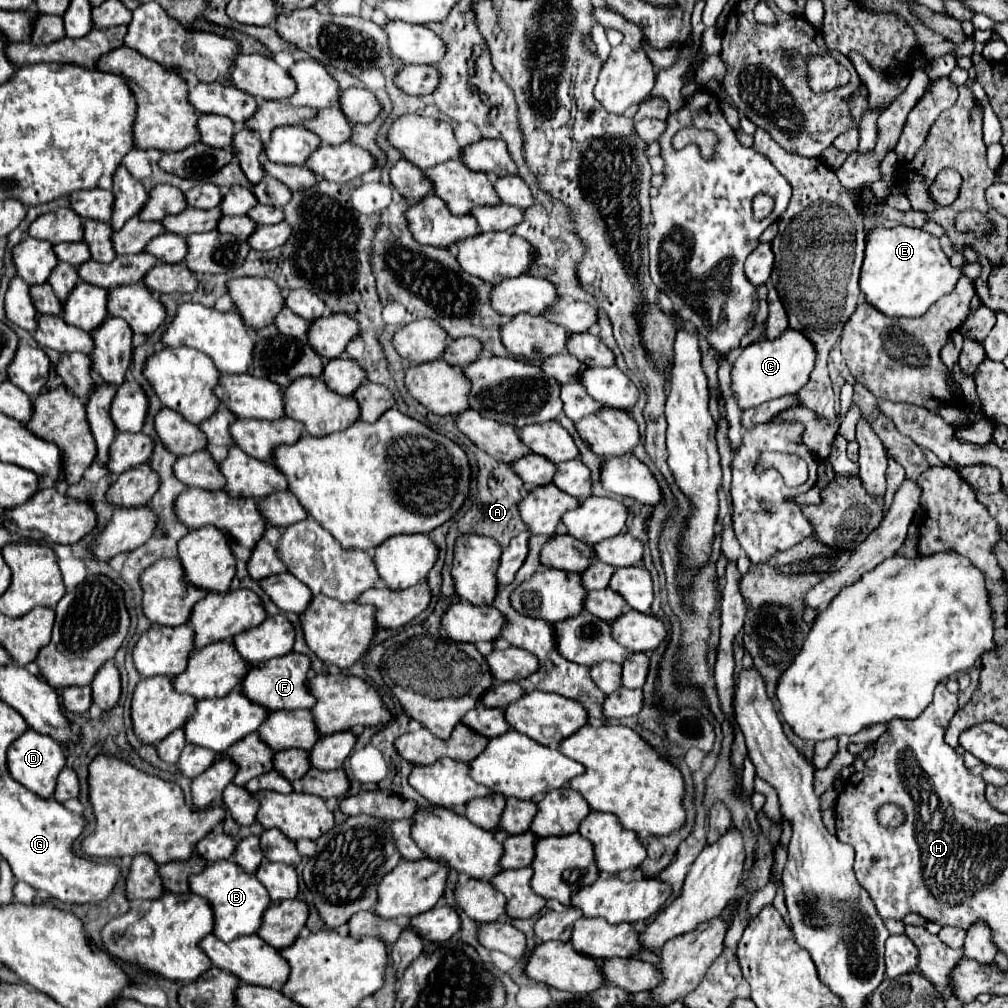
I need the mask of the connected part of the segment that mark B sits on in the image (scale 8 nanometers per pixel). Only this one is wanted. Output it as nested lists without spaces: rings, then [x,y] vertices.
[[[216,860],[208,864],[202,870],[202,874],[196,874],[196,878],[192,878],[192,892],[208,898],[208,902],[212,904],[214,908],[212,934],[216,934],[224,942],[232,942],[238,936],[256,934],[262,926],[262,916],[270,906],[268,890],[264,890],[260,880],[254,874],[246,874],[232,860]]]

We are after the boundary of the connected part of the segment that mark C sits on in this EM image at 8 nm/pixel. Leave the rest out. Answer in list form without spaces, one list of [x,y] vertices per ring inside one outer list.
[[[788,328],[782,336],[774,340],[758,340],[742,348],[742,354],[734,360],[732,368],[732,390],[738,396],[738,406],[742,410],[760,406],[766,400],[780,398],[786,394],[796,394],[810,378],[816,362],[814,344],[794,328]]]

